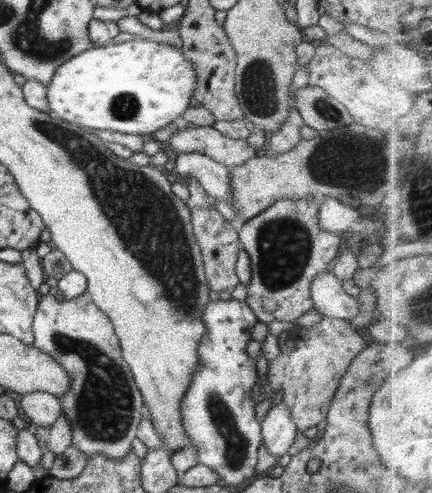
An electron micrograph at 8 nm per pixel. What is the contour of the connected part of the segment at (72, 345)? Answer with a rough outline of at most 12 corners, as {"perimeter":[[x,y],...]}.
{"perimeter":[[42,296],[32,346],[65,368],[73,448],[113,461],[146,408],[108,315]]}

